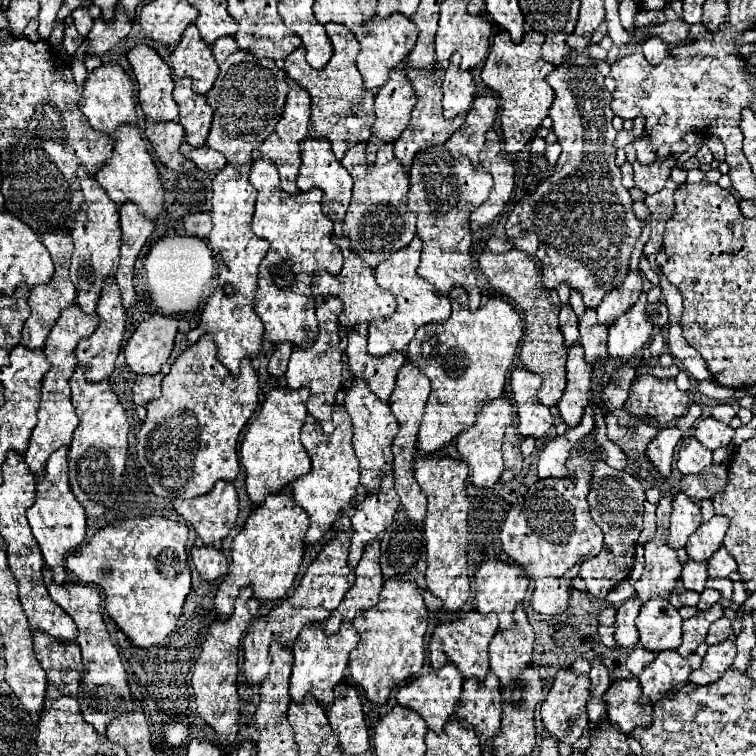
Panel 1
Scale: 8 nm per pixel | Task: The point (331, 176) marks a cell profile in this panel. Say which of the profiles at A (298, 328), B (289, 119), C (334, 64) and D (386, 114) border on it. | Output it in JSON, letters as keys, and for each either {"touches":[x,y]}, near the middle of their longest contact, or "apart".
{"A":{"touches":[321,201]},"B":{"touches":[300,164]},"C":{"touches":[330,145]},"D":"apart"}

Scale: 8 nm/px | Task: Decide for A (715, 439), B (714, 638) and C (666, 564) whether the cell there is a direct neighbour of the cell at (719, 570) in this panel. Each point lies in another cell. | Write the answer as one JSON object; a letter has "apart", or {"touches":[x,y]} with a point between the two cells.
{"A":"apart","B":"apart","C":"apart"}

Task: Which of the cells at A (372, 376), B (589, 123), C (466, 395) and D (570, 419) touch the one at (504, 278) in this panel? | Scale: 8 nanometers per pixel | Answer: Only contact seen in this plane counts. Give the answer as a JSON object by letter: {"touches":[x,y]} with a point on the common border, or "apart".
{"A":"apart","B":{"touches":[541,267]},"C":{"touches":[521,321]},"D":{"touches":[565,377]}}

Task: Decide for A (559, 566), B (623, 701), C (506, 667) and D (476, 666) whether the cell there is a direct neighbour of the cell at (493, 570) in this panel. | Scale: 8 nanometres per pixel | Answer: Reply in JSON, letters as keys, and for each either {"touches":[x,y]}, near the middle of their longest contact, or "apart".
{"A":{"touches":[522,571]},"B":"apart","C":{"touches":[512,617]},"D":{"touches":[488,614]}}

